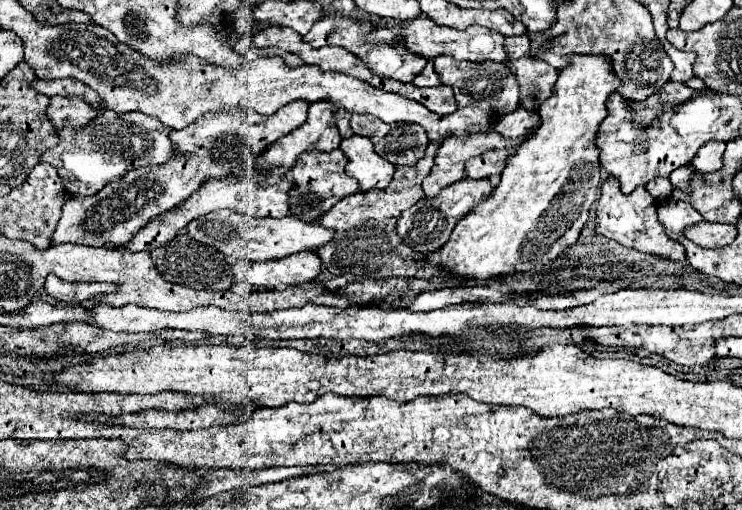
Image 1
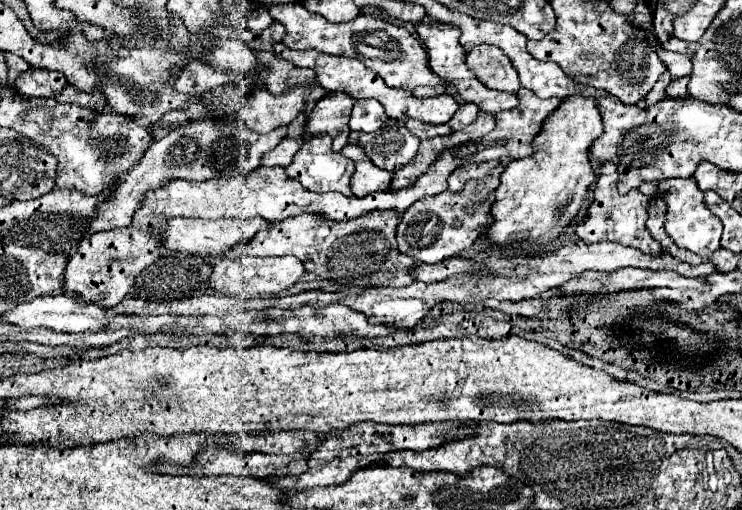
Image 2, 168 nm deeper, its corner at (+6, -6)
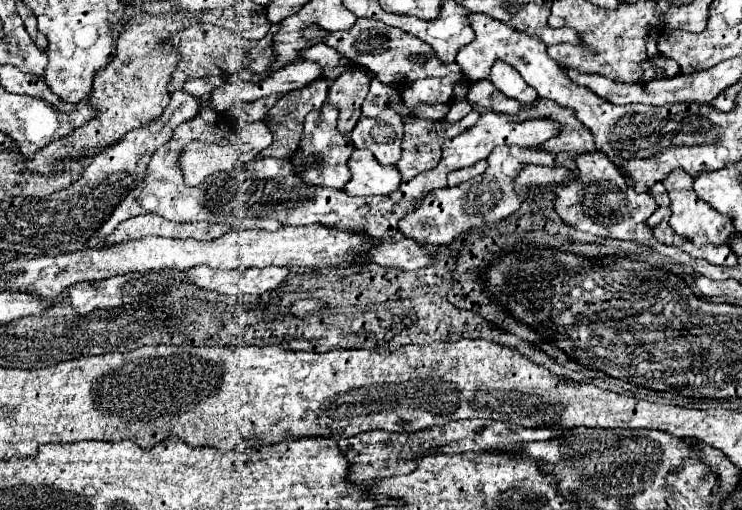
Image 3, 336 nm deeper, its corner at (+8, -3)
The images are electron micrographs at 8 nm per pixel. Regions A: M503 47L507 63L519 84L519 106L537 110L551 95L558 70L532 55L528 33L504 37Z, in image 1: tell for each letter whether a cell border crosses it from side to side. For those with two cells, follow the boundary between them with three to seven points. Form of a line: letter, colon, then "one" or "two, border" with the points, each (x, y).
A: one

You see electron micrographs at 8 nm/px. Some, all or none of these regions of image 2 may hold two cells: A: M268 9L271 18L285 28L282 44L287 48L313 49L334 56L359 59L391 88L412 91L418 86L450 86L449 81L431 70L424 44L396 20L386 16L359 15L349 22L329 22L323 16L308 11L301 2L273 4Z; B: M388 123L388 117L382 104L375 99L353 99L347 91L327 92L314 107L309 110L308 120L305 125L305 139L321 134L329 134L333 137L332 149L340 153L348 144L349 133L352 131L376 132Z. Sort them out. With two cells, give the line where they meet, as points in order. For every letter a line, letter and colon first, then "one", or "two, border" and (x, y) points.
A: one
B: two, border (354, 99), (348, 119), (348, 126), (352, 130)

